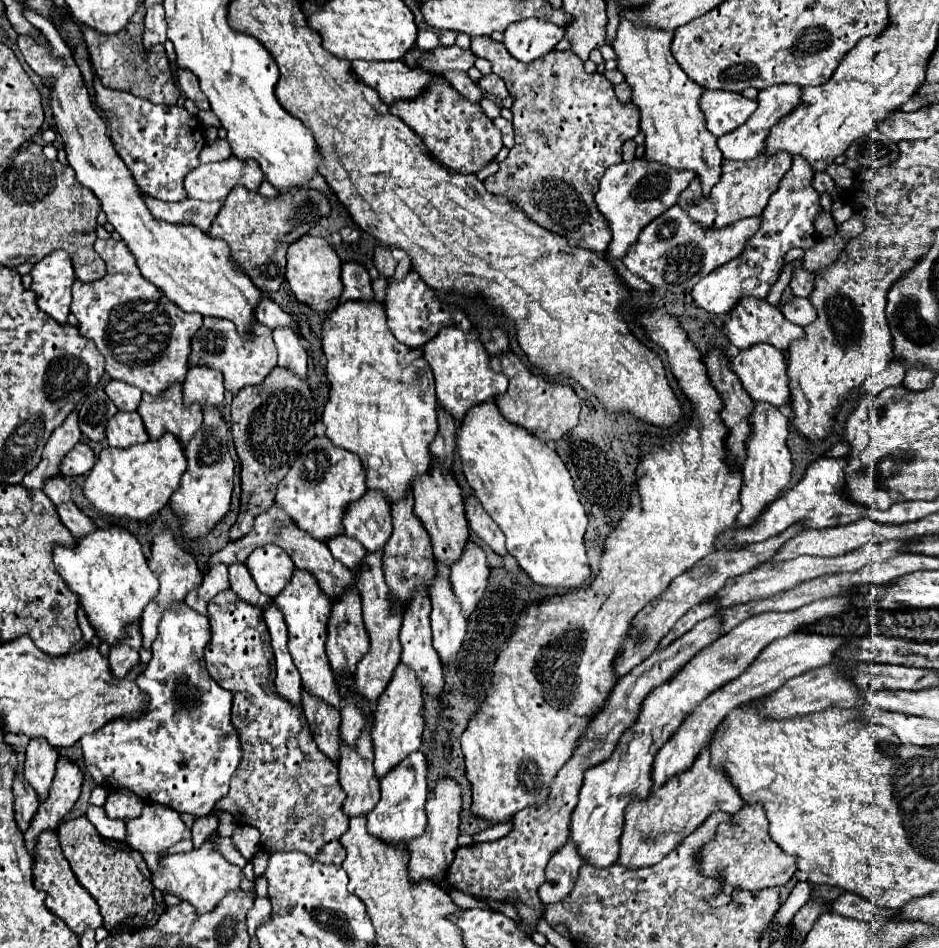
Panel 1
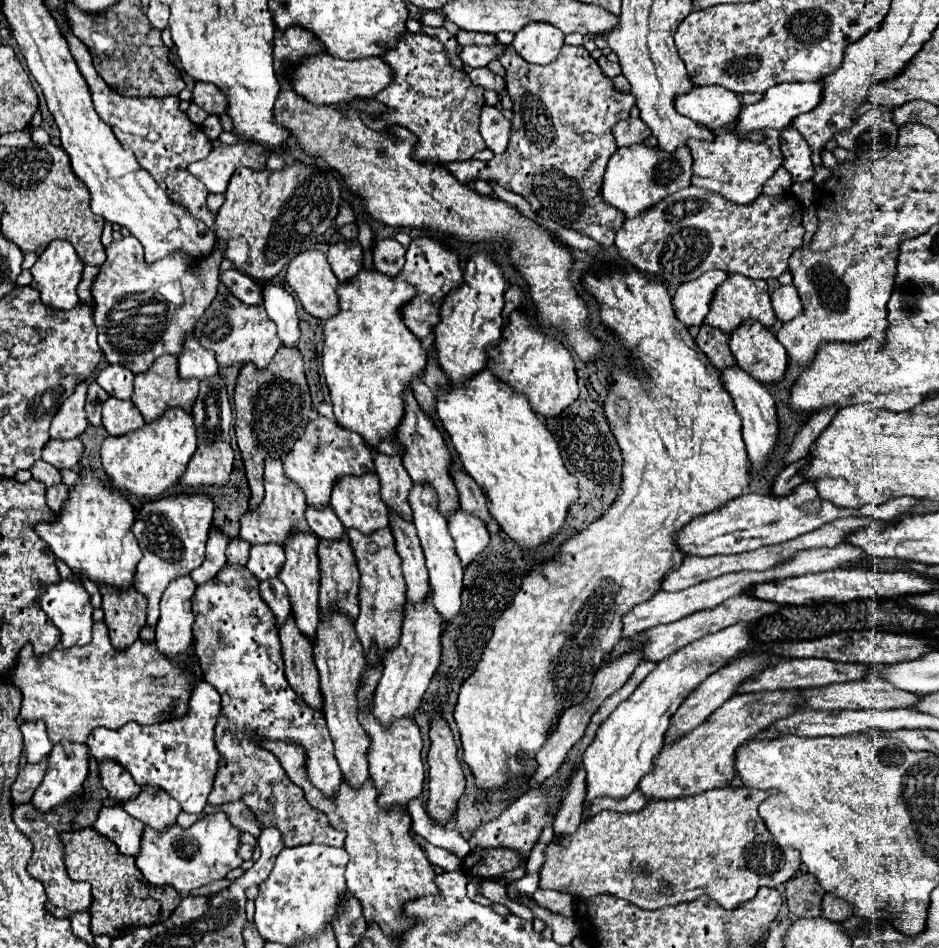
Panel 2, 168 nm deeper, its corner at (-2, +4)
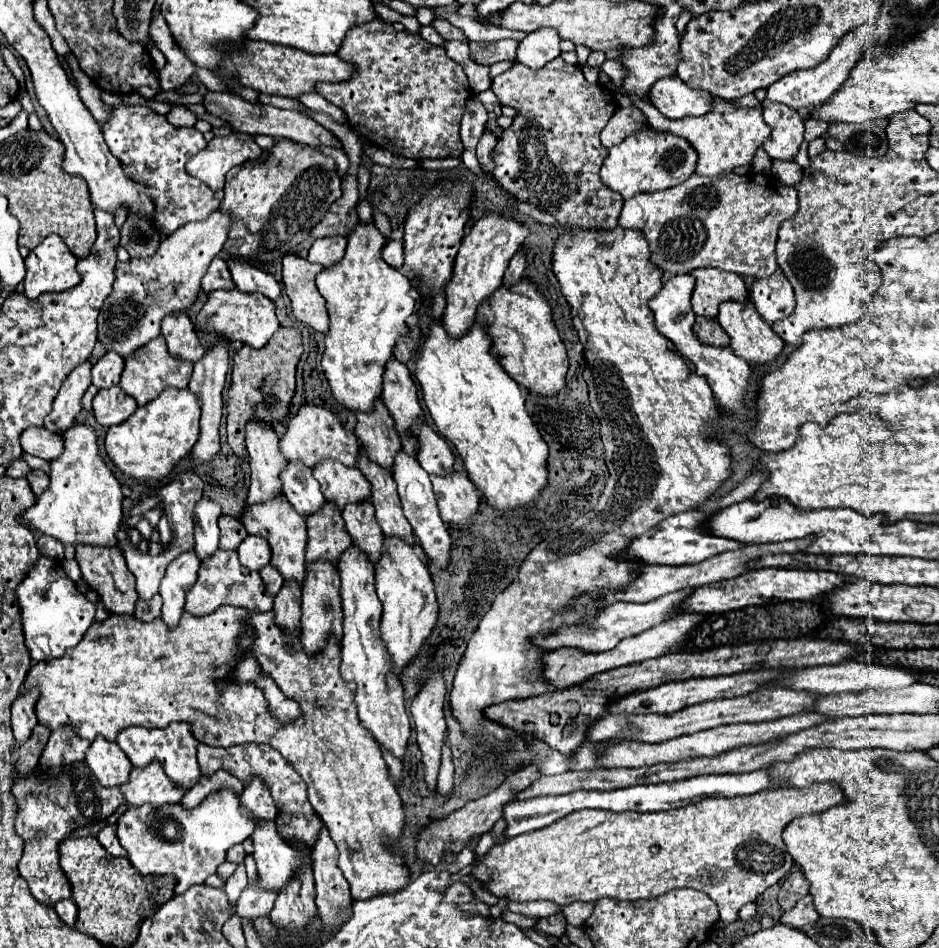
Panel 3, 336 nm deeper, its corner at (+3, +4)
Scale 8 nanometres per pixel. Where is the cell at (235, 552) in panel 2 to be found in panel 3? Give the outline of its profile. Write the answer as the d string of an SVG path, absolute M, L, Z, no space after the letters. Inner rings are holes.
M225 514L219 518L219 530L221 530L219 548L225 548L225 550L235 550L241 544L241 540L247 536L245 526L237 518L231 518Z

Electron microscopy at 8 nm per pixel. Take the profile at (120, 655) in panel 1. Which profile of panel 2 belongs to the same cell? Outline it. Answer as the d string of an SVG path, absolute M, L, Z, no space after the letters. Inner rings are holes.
M136 590L128 592L128 596L102 592L102 610L106 614L104 624L110 630L112 646L116 650L132 646L146 624L146 598L142 598Z

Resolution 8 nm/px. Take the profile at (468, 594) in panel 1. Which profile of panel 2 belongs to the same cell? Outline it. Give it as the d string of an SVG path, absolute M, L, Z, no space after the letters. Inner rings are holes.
M462 510L450 516L448 530L454 538L456 554L464 568L468 568L472 560L476 560L476 556L490 544L490 534L486 526L476 516L466 516L466 512Z

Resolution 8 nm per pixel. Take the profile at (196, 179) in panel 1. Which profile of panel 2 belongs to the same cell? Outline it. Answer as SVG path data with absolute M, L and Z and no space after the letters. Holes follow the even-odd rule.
M224 144L214 148L208 158L192 162L188 166L188 172L196 176L208 192L226 192L234 170L240 166L246 166L250 170L264 170L266 156L262 156L262 152L258 152L258 148L252 144Z

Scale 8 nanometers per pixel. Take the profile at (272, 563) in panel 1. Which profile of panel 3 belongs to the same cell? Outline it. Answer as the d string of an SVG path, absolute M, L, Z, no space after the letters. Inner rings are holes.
M247 536L241 546L237 548L239 560L243 566L247 566L249 570L261 570L265 564L269 564L271 560L271 552L269 552L269 544L263 536Z

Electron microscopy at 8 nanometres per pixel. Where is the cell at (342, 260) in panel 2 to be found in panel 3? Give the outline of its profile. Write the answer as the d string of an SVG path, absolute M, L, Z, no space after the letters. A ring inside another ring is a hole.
M345 236L319 238L309 248L307 260L309 262L317 262L321 266L331 266L331 264L335 264L335 260L341 260L341 256L345 254L345 246L347 246L347 238Z

